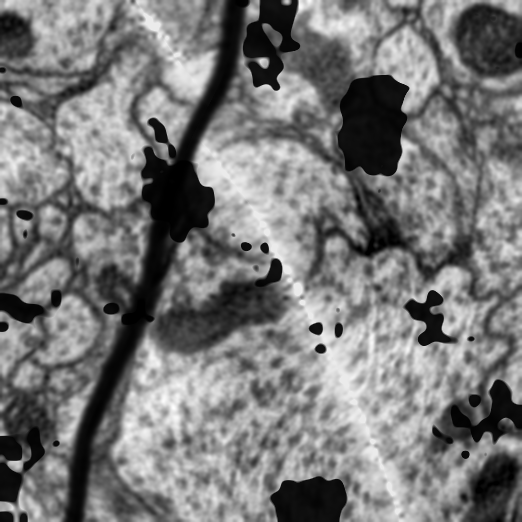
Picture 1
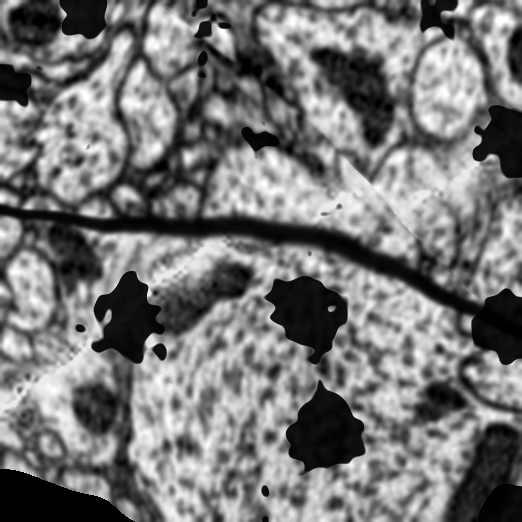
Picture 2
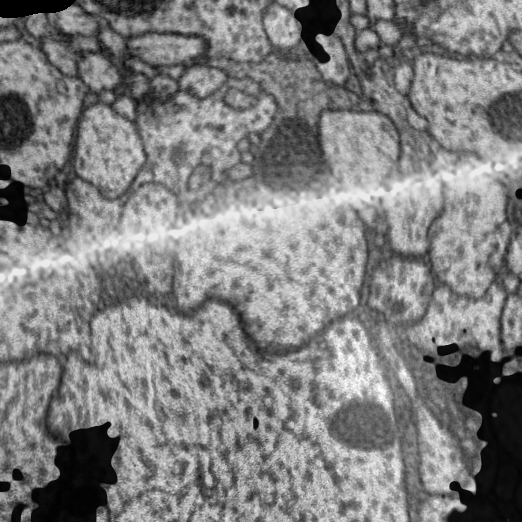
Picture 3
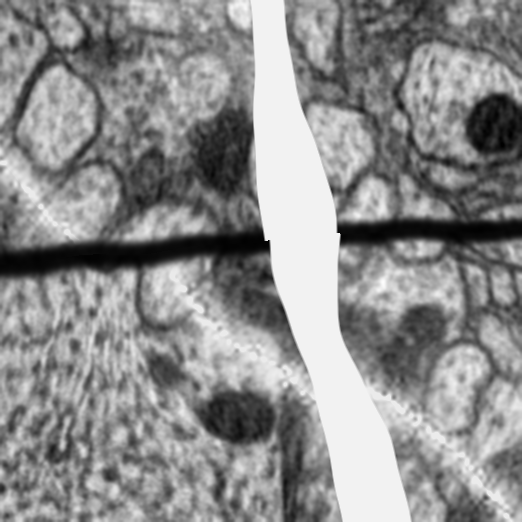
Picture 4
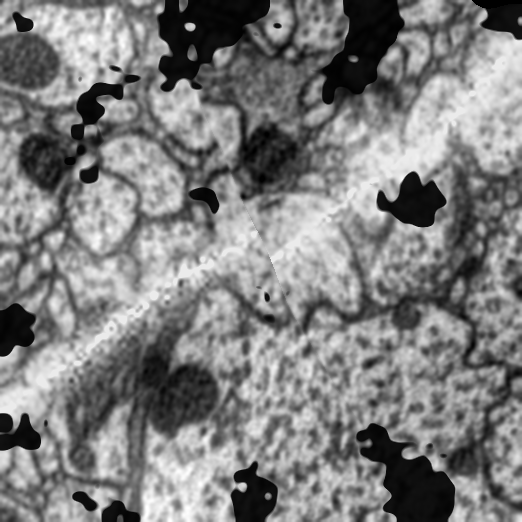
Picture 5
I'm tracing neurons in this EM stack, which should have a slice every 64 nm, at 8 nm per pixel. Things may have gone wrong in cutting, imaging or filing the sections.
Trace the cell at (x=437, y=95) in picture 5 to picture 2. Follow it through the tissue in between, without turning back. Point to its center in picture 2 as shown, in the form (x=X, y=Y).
(x=448, y=90)

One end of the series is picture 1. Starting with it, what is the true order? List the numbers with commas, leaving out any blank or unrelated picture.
1, 2, 4, 3, 5

